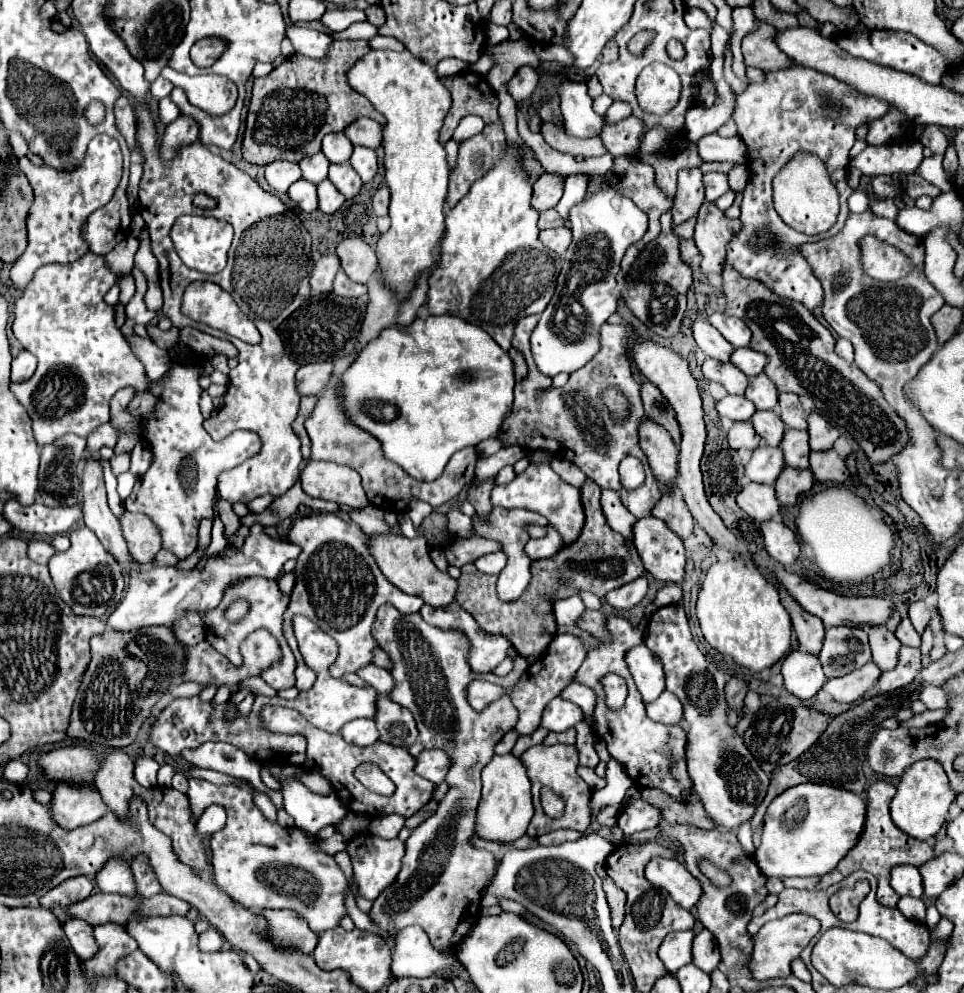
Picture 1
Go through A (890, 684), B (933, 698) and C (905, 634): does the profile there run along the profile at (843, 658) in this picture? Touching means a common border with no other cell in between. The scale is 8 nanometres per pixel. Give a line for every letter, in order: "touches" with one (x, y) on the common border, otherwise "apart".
A: apart
B: apart
C: apart

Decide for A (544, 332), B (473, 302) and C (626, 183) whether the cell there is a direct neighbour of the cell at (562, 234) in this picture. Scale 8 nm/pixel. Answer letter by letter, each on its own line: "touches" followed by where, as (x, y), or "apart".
A: touches (570, 242)
B: touches (547, 246)
C: apart

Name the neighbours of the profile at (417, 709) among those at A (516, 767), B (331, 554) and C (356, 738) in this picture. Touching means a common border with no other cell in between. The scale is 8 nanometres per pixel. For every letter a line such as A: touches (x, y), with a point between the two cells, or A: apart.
A: touches (480, 794)
B: touches (377, 611)
C: apart

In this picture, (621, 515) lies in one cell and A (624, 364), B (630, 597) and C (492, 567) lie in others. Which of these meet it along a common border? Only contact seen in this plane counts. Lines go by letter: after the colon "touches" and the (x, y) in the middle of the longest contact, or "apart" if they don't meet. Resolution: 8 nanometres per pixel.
A: touches (621, 501)
B: apart
C: apart

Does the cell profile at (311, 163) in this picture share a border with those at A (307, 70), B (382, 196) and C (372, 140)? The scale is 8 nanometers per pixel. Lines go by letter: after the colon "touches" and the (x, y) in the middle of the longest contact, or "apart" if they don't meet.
A: touches (309, 156)
B: apart
C: apart

